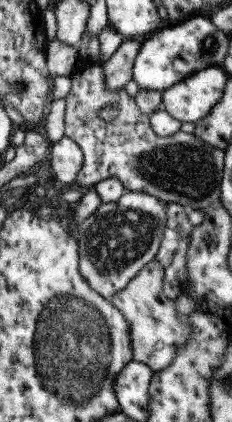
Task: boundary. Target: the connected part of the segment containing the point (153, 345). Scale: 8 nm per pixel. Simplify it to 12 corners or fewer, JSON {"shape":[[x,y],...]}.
{"shape":[[153,259],[110,298],[132,358],[165,369],[189,333]]}

